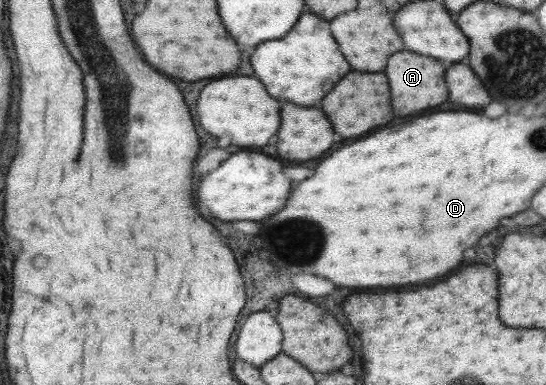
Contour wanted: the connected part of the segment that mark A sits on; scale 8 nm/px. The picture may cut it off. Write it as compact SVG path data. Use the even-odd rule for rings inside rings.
M403 50L403 52L391 54L385 74L391 82L393 108L395 108L397 116L417 114L417 112L429 110L429 108L439 106L445 100L449 100L449 90L447 90L447 82L445 82L445 68L435 58L423 58L419 54L411 54L409 50Z

